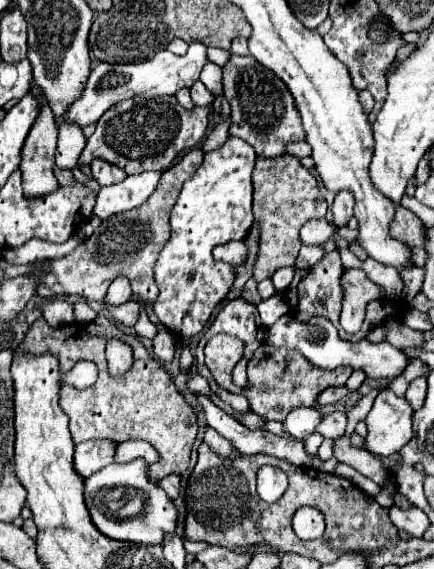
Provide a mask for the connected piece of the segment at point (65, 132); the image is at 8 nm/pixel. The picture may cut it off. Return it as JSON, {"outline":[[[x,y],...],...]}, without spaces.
{"outline":[[[58,126],[58,144],[56,144],[56,164],[60,168],[74,168],[80,152],[86,146],[86,138],[78,126]]]}

